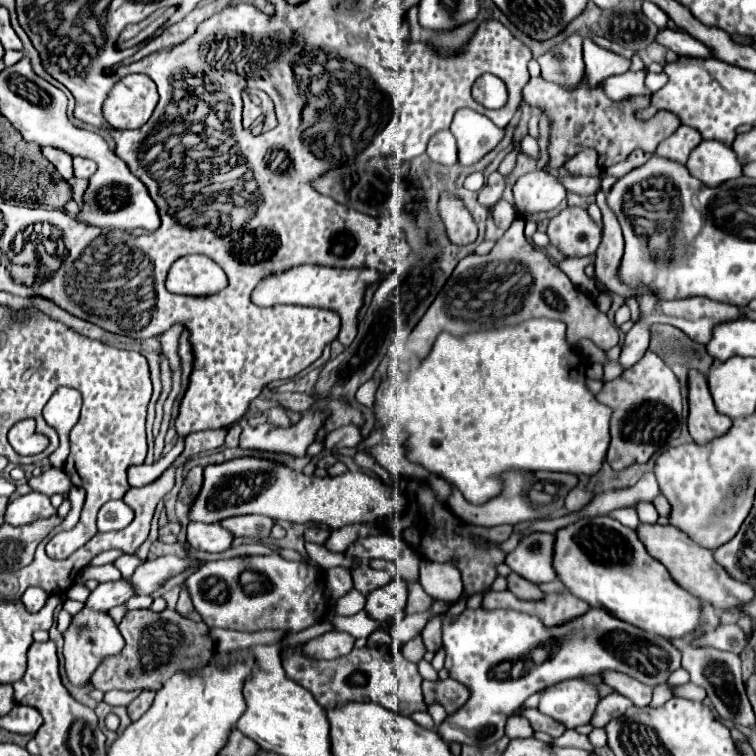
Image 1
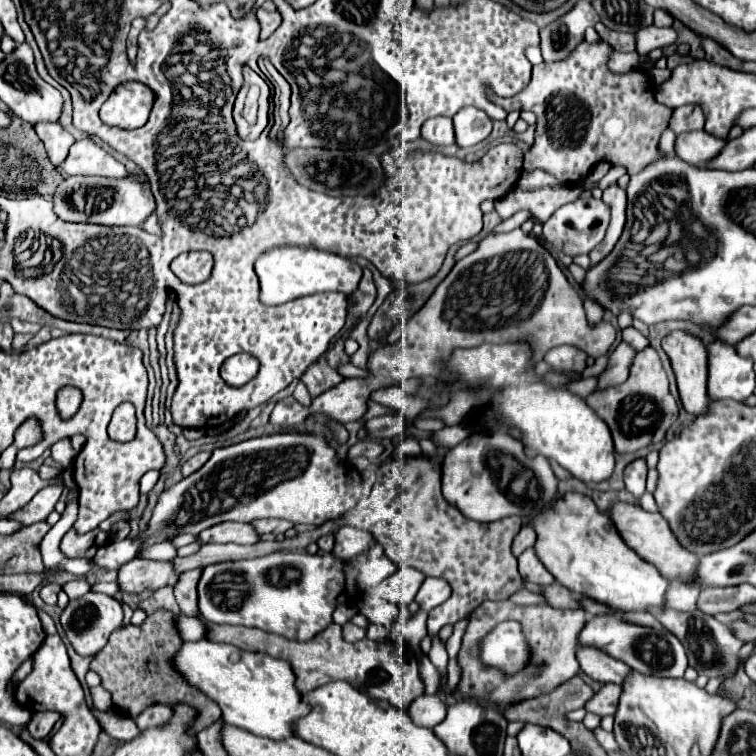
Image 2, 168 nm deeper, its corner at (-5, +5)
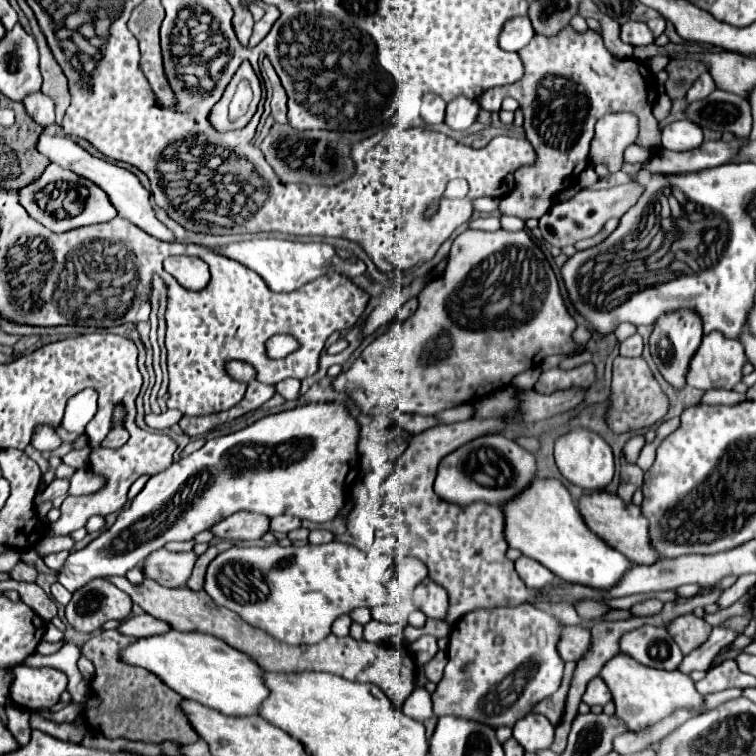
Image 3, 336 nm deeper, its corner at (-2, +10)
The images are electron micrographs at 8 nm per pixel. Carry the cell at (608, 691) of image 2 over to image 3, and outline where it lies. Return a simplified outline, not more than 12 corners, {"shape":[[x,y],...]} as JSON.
{"shape":[[600,676],[590,680],[582,696],[588,706],[606,706],[610,688]]}

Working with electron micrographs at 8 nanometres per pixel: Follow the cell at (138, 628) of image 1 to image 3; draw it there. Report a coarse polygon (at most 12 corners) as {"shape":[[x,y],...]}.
{"shape":[[92,636],[84,712],[106,738],[192,744],[200,736],[182,696],[152,672],[122,662],[138,638]]}

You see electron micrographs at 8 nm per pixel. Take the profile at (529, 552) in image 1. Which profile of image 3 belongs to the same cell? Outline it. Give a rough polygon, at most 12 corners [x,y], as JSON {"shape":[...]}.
{"shape":[[520,556],[516,572],[530,590],[548,586],[556,576],[540,562]]}

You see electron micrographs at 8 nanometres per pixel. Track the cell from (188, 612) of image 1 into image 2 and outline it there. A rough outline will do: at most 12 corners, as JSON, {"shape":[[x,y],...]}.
{"shape":[[201,569],[181,573],[175,597],[183,615],[195,615]]}

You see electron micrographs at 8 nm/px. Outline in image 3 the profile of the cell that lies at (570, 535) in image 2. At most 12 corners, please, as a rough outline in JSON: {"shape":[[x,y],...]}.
{"shape":[[560,480],[502,508],[508,546],[610,590],[634,566],[590,532]]}

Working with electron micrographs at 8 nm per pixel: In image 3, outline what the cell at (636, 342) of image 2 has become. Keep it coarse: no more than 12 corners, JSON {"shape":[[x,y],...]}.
{"shape":[[634,334],[620,342],[622,356],[640,356],[644,340]]}

